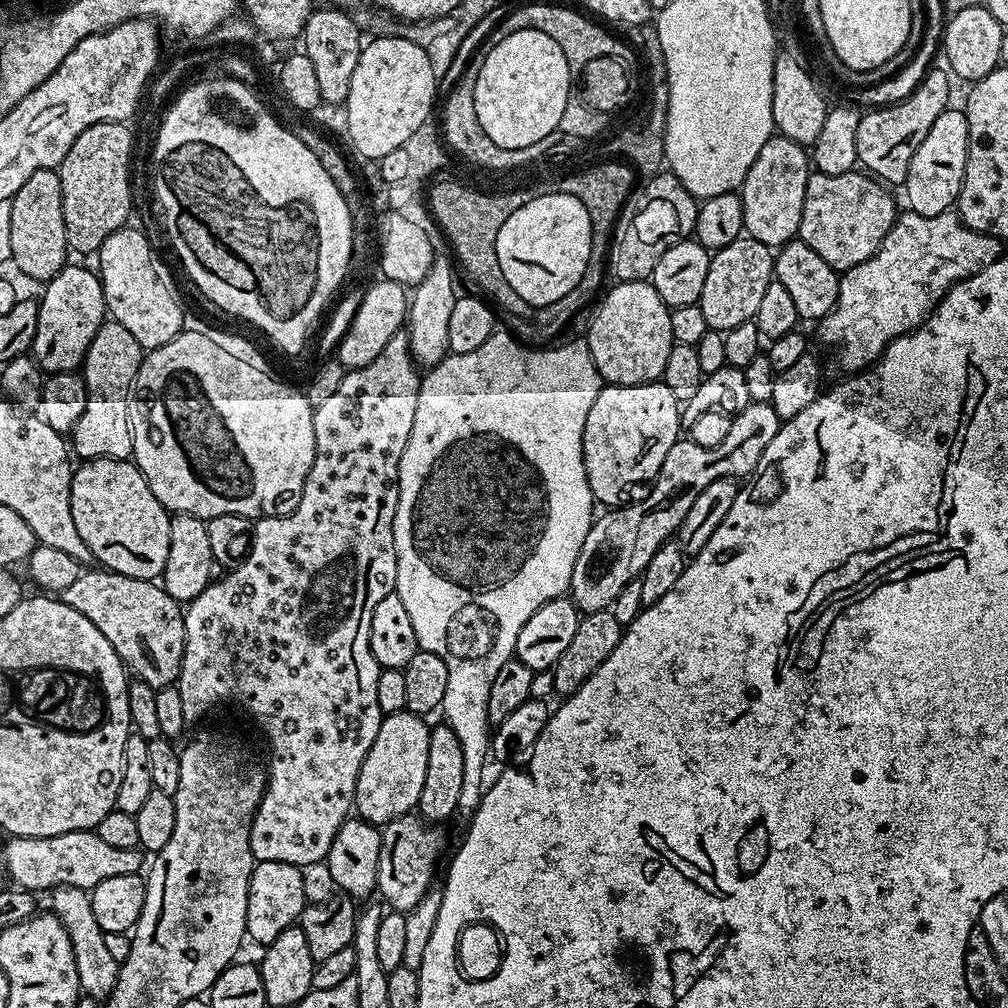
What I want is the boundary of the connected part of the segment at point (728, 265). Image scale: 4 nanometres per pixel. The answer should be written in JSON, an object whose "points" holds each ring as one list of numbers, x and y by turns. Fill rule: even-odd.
{"points":[[742,234,730,246,722,246,711,253,706,270,706,282,702,285,700,309,706,317,709,329,726,333,742,322,755,320,758,305,766,294,766,286,774,278,774,252,750,235]]}

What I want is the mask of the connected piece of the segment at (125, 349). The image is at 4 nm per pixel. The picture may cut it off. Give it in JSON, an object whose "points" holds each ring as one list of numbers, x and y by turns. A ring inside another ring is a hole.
{"points":[[105,322,94,334,90,350,82,365,82,375,86,382,86,410,78,426,70,433,70,444,75,455,84,460,127,460,132,454,132,426,128,423,128,402,136,383,140,361,146,355,145,349,126,330,126,326,115,322]]}

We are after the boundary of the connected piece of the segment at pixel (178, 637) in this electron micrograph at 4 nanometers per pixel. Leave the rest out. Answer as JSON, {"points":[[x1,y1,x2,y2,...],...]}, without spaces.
{"points":[[81,571,80,577,62,594,65,604,76,608,114,646,129,673,145,680,154,689,175,685,180,679,180,667,186,646,185,609,156,580,139,580,117,572]]}

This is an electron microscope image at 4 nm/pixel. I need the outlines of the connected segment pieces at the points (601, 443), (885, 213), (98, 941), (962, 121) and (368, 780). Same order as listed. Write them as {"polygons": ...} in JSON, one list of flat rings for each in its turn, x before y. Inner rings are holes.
{"polygons":[[[653,382,634,386,609,384,601,387,598,398,594,398,594,406,590,406,590,414,586,414,584,427,584,465,593,501,600,503,601,500,608,504,604,506,616,506,625,499,623,496,627,494,628,488,643,480,655,481,670,446,681,439,680,428,682,429,682,404,674,398,674,394,670,394,670,386]],[[817,170,809,171,806,182,806,198,802,206,802,222,800,223,799,239,804,241,822,262,826,262,837,273,843,274,849,268,866,262,883,244,886,234,896,223,898,207,896,200,888,192,881,181,860,170,851,170,842,174,826,174]],[[53,888,50,896,52,896,51,915,57,916,62,922,72,942,78,982,83,993,98,1002,108,999,116,985,121,961,114,959,110,955,110,950,106,950,105,932,98,926,98,918,94,918,91,895,83,888]],[[949,106,942,114,938,114,938,119,935,120,934,126,930,126,926,138,922,138,922,146,918,146,918,150,914,150,914,158,910,158,910,170,902,185,902,191,908,195,907,207,923,216,937,216,949,211,955,205,956,199,960,197,960,187,966,170,967,153,968,119,959,107]],[[401,712,385,715,380,721,380,729,374,738,374,746,366,754,360,767,356,783,355,811,359,819,377,826,389,824,400,816,407,816,420,803,422,782,426,782,426,754,430,754,430,724,423,716,415,716,413,712]]]}

